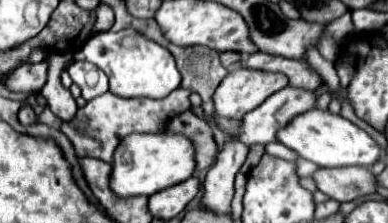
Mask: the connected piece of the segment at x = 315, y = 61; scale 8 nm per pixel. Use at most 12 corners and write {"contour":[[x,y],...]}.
{"contour":[[316,47],[308,50],[307,61],[324,83],[344,100],[334,63],[324,59]]}

